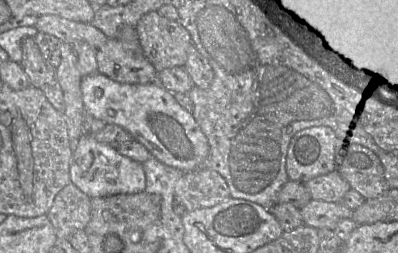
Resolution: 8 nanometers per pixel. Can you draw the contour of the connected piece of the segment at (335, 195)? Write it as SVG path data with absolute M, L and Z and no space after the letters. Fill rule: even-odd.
M333 171L326 175L317 176L303 183L313 200L339 203L347 192L350 184L340 175Z

